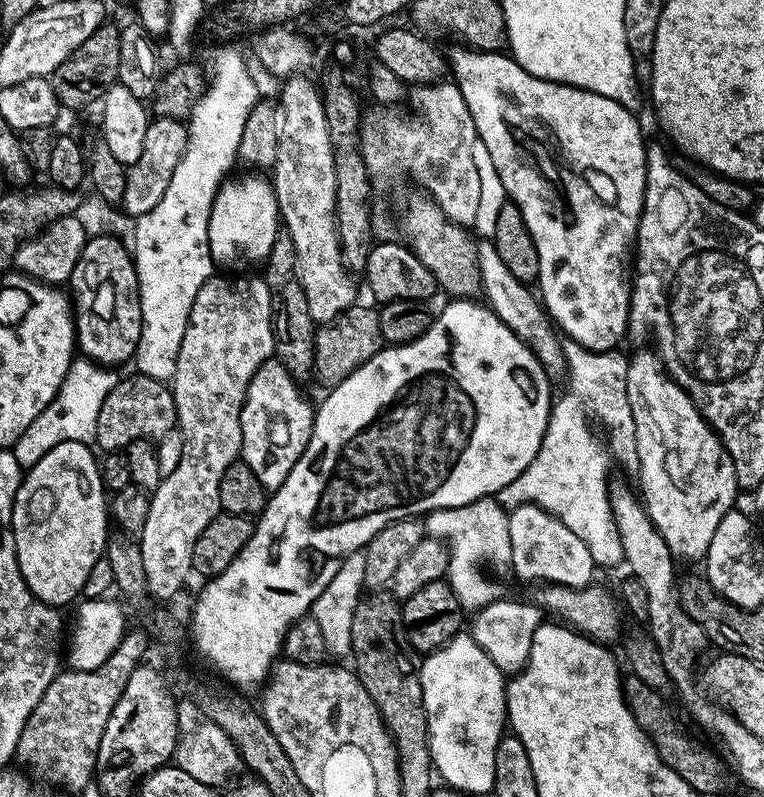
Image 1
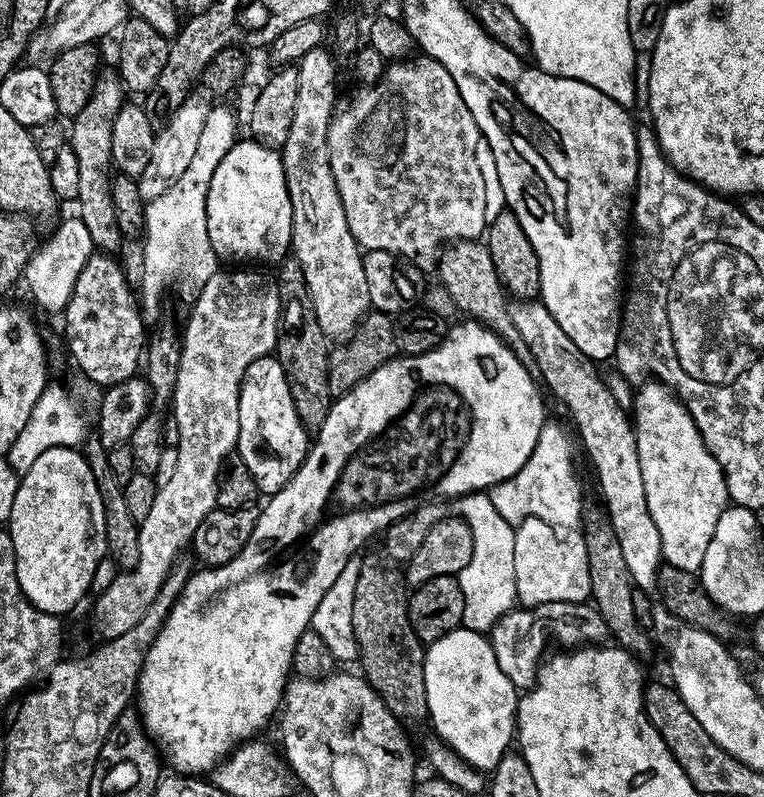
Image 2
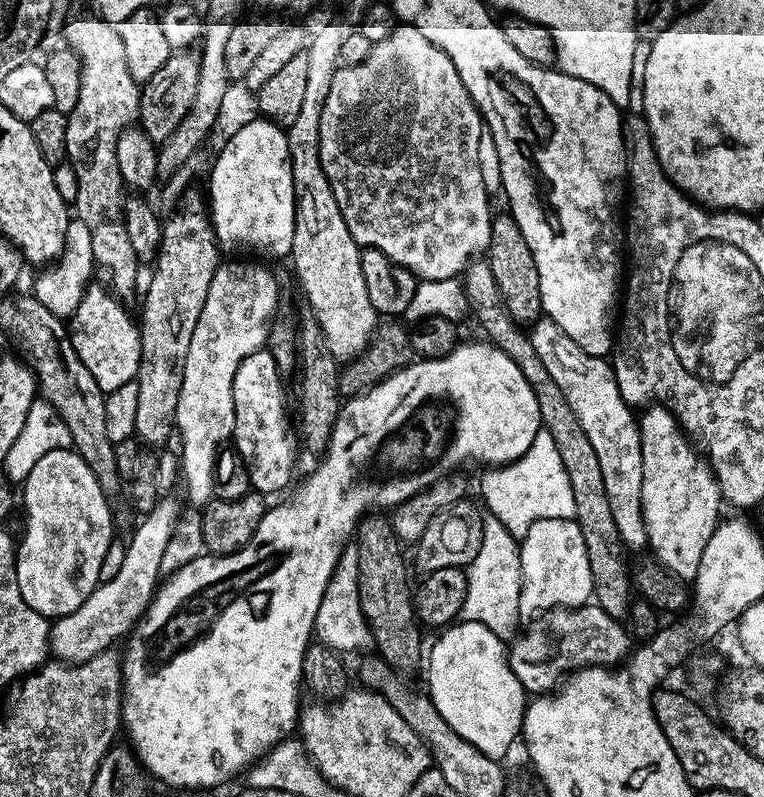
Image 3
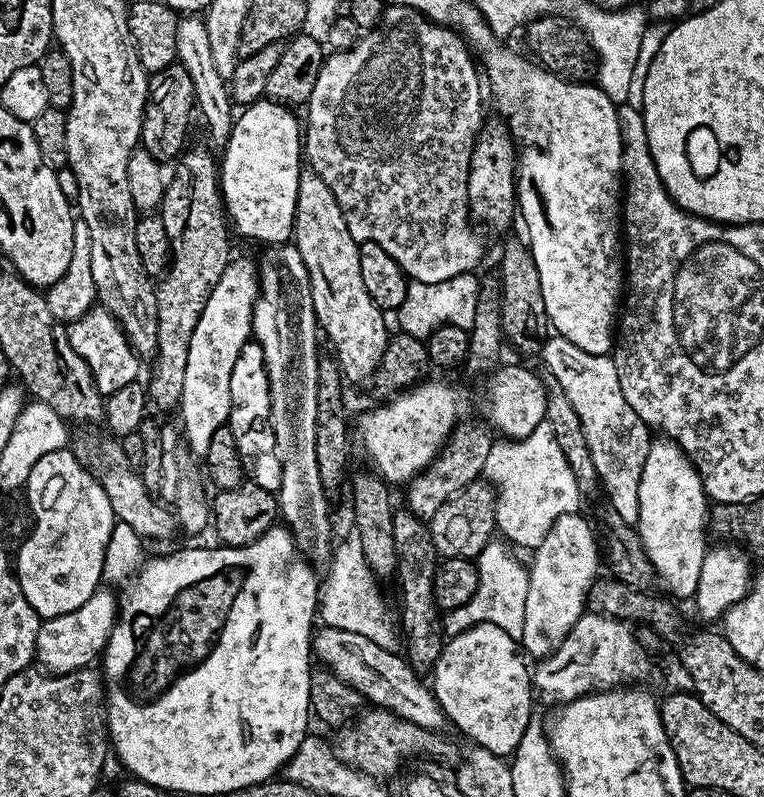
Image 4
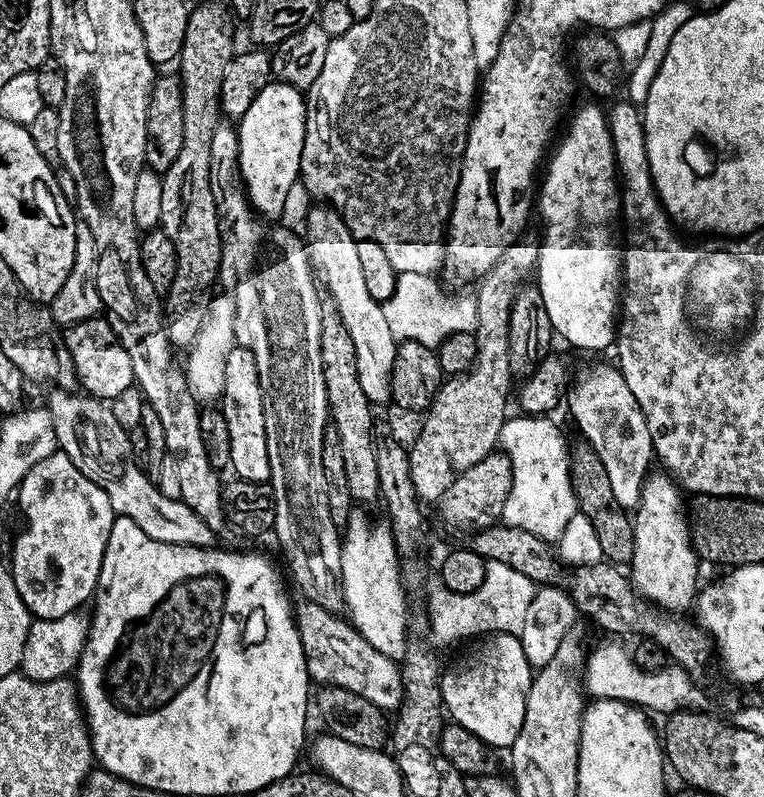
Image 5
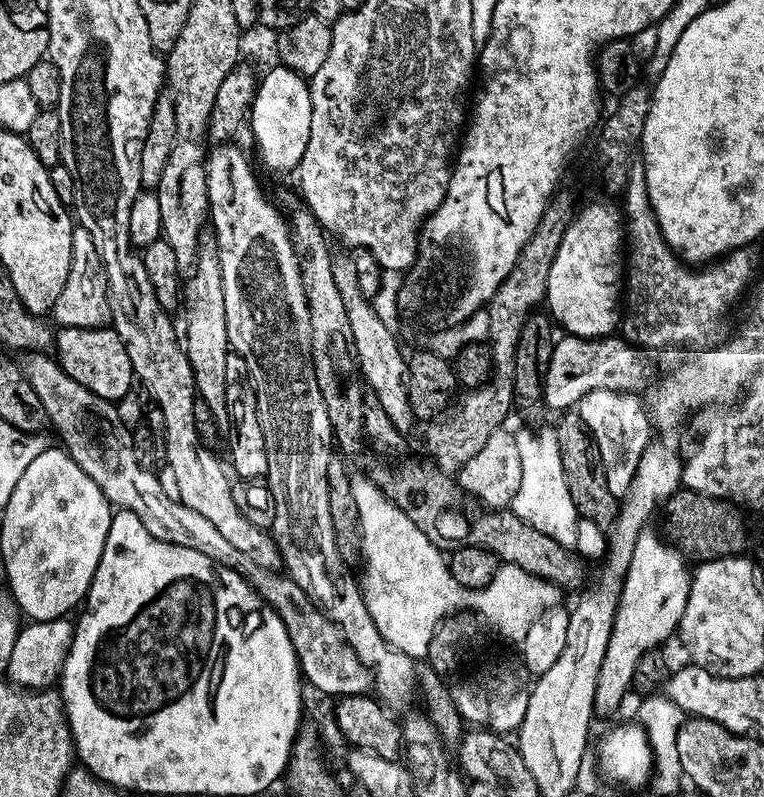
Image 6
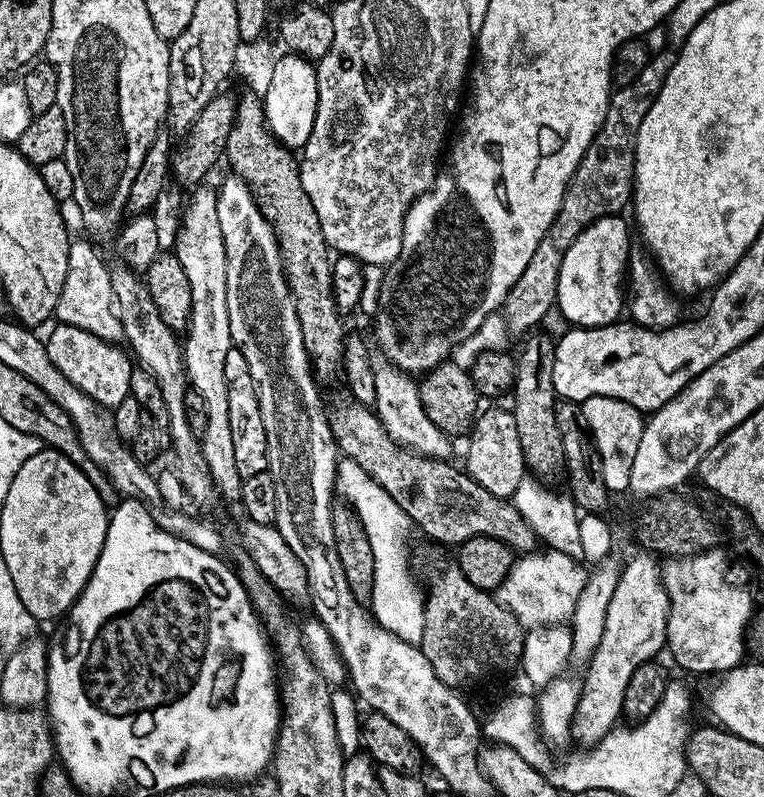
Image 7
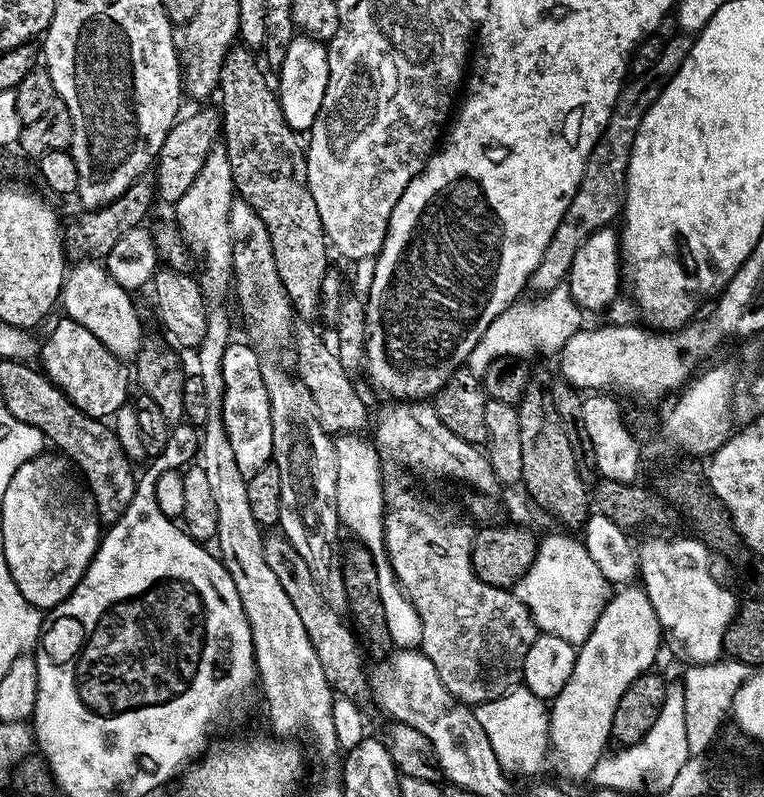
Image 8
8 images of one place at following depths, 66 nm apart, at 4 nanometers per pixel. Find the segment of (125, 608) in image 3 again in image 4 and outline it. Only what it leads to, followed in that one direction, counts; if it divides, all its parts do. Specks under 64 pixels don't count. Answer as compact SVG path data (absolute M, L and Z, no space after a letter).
M97 590L93 596L86 598L78 610L70 610L70 614L61 616L49 616L41 623L35 654L41 669L52 674L76 672L79 668L89 667L93 663L91 660L103 653L118 615L118 596L116 600L114 593L104 591Z

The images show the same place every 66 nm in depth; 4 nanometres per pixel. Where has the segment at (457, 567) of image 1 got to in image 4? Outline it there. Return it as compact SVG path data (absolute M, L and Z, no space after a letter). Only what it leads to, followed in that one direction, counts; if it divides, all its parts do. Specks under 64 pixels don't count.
M489 542L479 556L475 557L474 563L480 581L478 590L470 602L466 602L460 608L447 613L442 620L442 628L449 637L473 627L478 623L493 623L501 627L506 634L518 638L522 634L524 615L526 614L526 590L528 589L528 568L520 565L503 543Z

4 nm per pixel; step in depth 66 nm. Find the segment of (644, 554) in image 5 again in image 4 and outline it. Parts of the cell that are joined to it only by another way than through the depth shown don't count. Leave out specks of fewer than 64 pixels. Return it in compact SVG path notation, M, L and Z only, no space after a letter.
M667 438L656 439L649 443L646 466L642 466L642 482L638 482L640 509L634 527L640 534L640 541L659 583L665 584L673 592L673 597L692 598L698 590L706 553L704 536L708 532L710 501L704 493L704 483L698 470L683 448Z

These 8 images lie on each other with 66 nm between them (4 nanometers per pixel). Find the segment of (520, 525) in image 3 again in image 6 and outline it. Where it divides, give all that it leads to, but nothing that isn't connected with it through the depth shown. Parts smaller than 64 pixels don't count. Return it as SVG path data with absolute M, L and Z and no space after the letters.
M548 426L541 432L515 433L518 446L518 458L522 458L522 486L514 494L510 510L522 522L530 522L534 530L542 530L549 538L554 538L558 546L575 549L578 538L578 517L574 498L566 490L566 474L562 474L562 458L558 450L558 438L555 427Z

